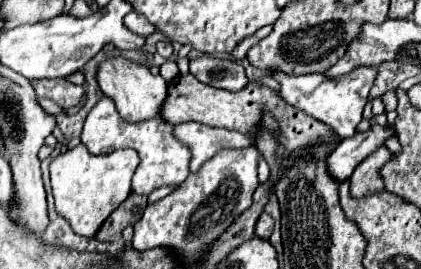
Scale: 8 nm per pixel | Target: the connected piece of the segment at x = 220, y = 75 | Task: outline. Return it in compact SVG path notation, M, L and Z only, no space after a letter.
M200 56L190 60L190 74L194 74L200 82L224 88L228 92L238 92L248 84L248 78L244 74L244 68L236 60L224 60L224 58L212 58L212 56Z

